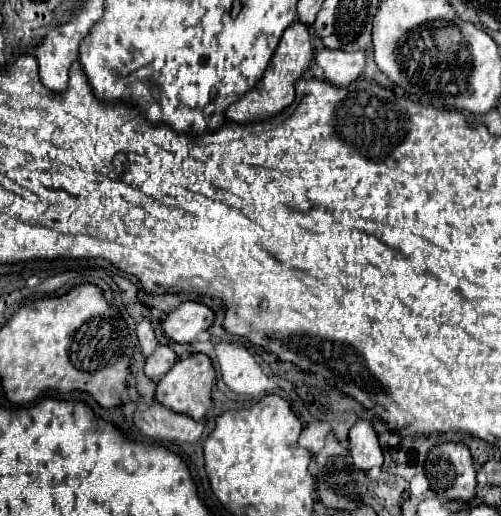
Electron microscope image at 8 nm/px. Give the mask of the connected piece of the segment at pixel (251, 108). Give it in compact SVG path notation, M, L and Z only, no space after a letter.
M293 22L281 36L279 40L279 46L265 70L265 84L263 84L263 78L257 82L257 86L253 90L249 90L243 98L239 98L233 106L229 106L225 110L225 116L227 120L233 120L233 122L255 122L255 120L265 120L265 118L271 118L275 114L279 114L281 110L285 110L285 106L289 106L295 98L295 82L307 72L307 68L311 66L313 62L313 44L311 44L311 38L309 38L309 28L301 22Z

